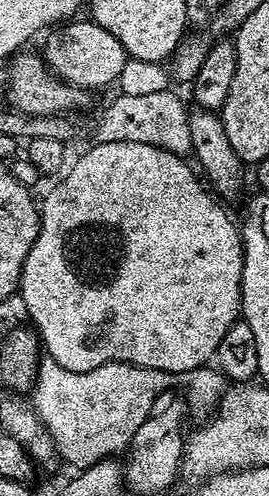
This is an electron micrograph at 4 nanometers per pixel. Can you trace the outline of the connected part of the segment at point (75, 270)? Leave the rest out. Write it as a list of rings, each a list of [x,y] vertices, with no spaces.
[[[110,142],[91,144],[91,149],[87,153],[82,153],[78,157],[78,162],[74,166],[71,164],[65,170],[64,176],[50,189],[50,194],[40,201],[40,224],[38,226],[38,234],[32,243],[32,251],[28,251],[28,259],[24,259],[24,267],[20,275],[20,283],[18,284],[18,293],[22,297],[22,305],[26,308],[26,313],[30,316],[29,324],[36,330],[41,348],[52,359],[56,359],[56,363],[60,363],[60,367],[64,367],[68,371],[76,371],[83,373],[84,371],[92,371],[101,365],[107,365],[113,361],[123,361],[129,365],[139,365],[145,369],[159,369],[171,375],[185,375],[191,373],[193,369],[201,369],[207,364],[206,361],[217,354],[220,347],[220,339],[224,339],[224,335],[228,335],[228,327],[232,327],[235,321],[239,320],[240,310],[242,308],[242,235],[239,226],[232,218],[226,214],[226,209],[221,200],[204,184],[203,178],[197,172],[190,170],[191,162],[183,159],[181,156],[162,150],[158,146],[152,146],[148,143],[138,142]]]

